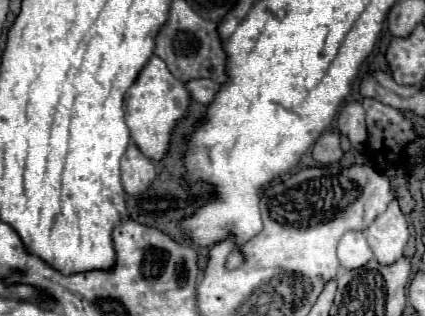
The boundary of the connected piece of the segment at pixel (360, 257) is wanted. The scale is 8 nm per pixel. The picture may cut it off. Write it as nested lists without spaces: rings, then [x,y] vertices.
[[[351,230],[347,234],[343,234],[343,238],[339,240],[339,248],[337,248],[337,256],[343,268],[353,270],[359,268],[363,264],[367,264],[373,258],[373,252],[365,240],[365,234],[361,230]]]

